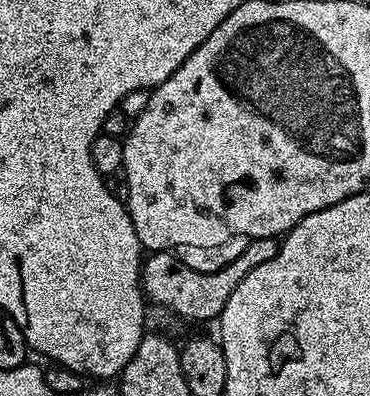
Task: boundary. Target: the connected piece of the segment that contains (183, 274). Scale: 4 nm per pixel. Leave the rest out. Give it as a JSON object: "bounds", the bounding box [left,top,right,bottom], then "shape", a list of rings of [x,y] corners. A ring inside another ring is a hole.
{"bounds":[140,238,278,320],"shape":[[[277,238],[249,240],[245,244],[247,247],[231,263],[224,264],[219,271],[197,271],[194,267],[185,267],[174,256],[177,254],[173,250],[155,251],[145,256],[140,286],[151,304],[159,303],[160,306],[175,311],[182,319],[217,320],[224,305],[228,305],[228,297],[232,297],[236,285],[240,285],[240,281],[244,281],[244,277],[248,277],[248,273],[252,273],[256,265],[272,261],[272,257],[276,257],[278,252],[278,244]]]}

